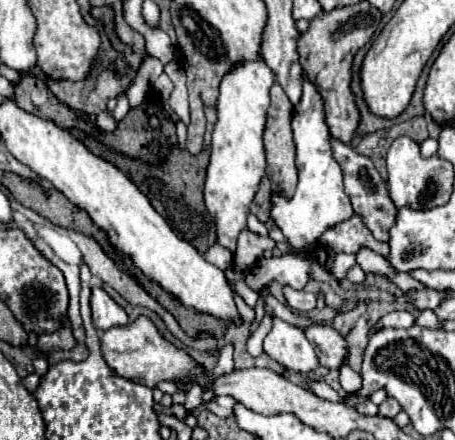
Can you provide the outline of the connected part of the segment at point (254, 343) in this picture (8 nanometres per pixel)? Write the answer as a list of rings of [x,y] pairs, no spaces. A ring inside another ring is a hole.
[[[265,314],[261,324],[254,331],[248,342],[246,344],[246,348],[249,354],[254,357],[259,356],[263,352],[263,341],[266,335],[269,333],[272,327],[272,317],[268,314]]]

